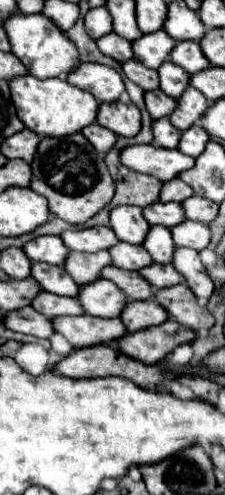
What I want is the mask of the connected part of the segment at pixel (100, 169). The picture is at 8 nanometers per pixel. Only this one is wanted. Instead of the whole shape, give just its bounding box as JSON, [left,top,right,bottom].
[32,133,116,225]

